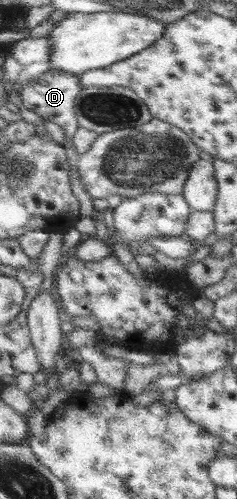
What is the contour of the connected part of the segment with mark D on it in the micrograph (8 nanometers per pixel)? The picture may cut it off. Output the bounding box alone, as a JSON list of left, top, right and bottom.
[23,69,83,142]

